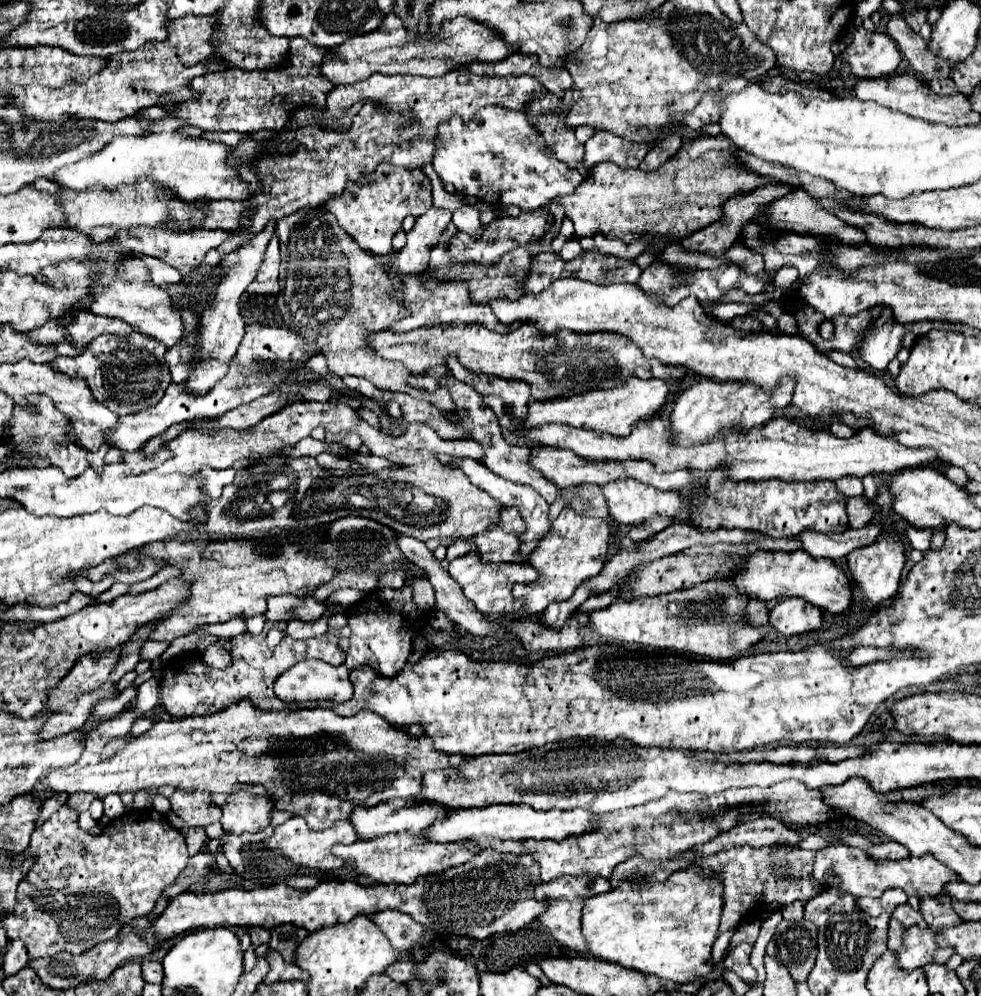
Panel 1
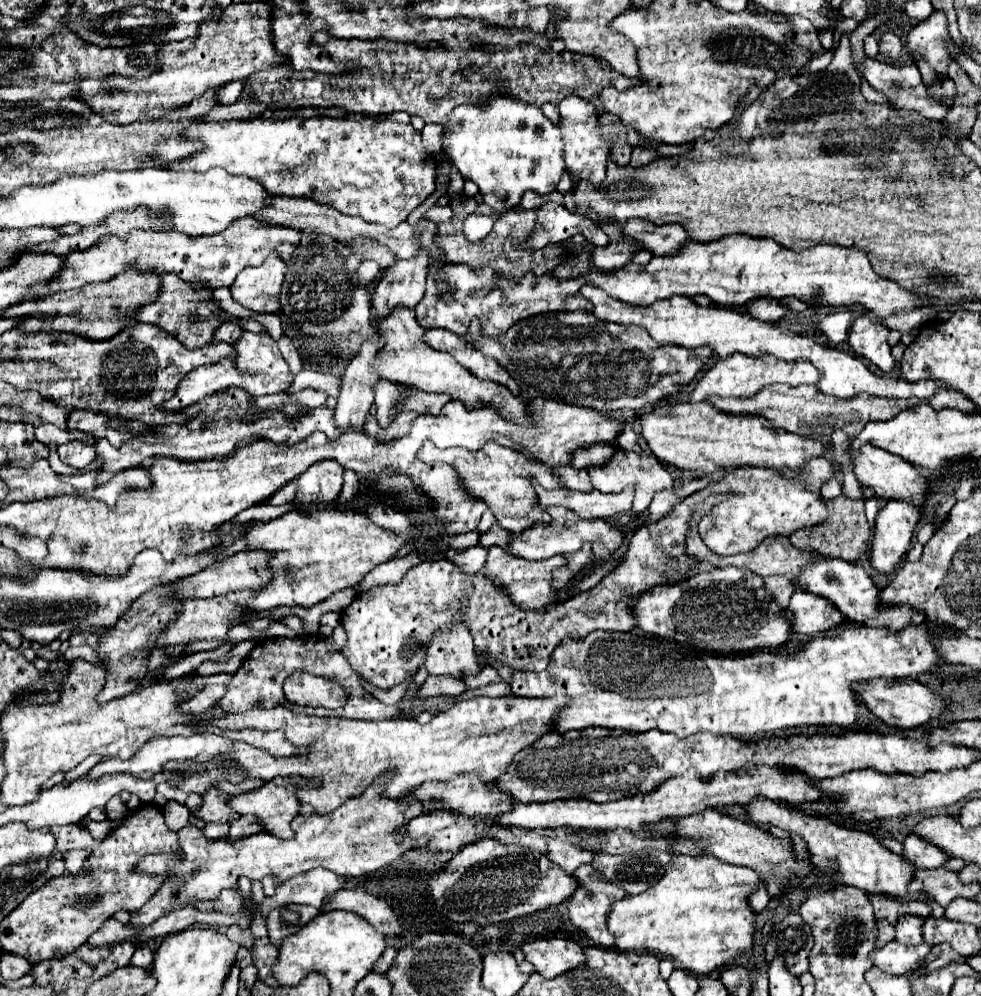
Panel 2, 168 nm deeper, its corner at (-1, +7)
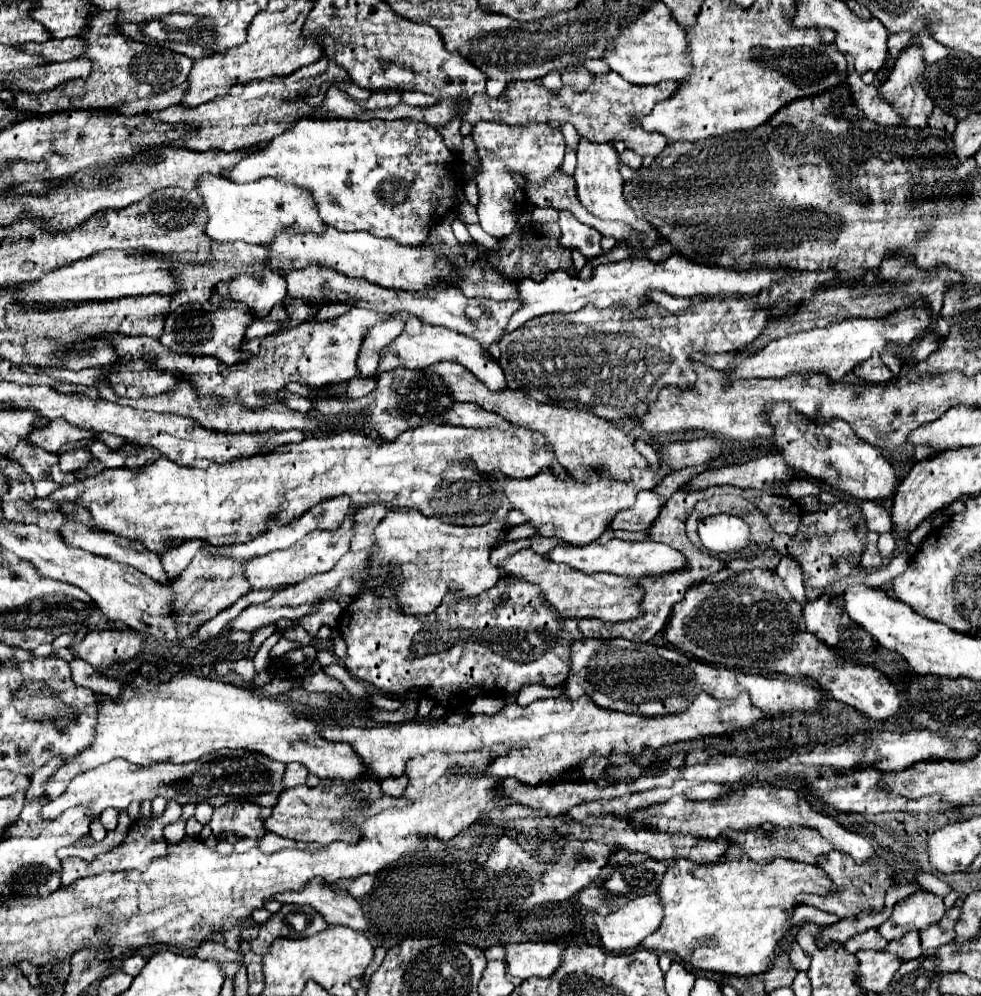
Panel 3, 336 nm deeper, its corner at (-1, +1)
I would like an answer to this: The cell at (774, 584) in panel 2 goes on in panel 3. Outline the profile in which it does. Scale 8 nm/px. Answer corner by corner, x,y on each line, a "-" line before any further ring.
782,558
778,562
776,574
784,580
784,586
792,594
792,598
798,604
804,604
806,594
804,594
804,584
802,584
802,578
800,578
800,566
796,566
796,562
792,562
792,558

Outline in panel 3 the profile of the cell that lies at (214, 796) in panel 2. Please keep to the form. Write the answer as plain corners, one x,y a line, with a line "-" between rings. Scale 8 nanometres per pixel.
228,802
214,808
210,830
218,840
236,844
240,838
260,838
264,834
262,818
268,816
268,808
254,802

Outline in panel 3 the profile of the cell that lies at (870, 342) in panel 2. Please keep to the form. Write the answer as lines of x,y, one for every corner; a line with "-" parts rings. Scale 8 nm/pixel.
860,362
856,368
854,368
854,374
864,378
864,380
870,380
870,382
888,382
892,380
892,372
884,366
884,362

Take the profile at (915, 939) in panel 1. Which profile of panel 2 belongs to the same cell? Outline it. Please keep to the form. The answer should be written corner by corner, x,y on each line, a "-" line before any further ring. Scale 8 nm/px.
896,940
888,942
884,948
876,948
870,952
872,962
876,968
880,968
884,974
906,974
918,968
918,962
930,952
930,944
922,942
918,946
900,944

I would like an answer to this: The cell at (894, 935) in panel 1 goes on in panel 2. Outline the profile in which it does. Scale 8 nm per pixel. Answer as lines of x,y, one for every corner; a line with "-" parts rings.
878,920
878,938
876,938
878,948
884,946
886,942
890,942
892,938
894,938
894,926
888,924
886,920

